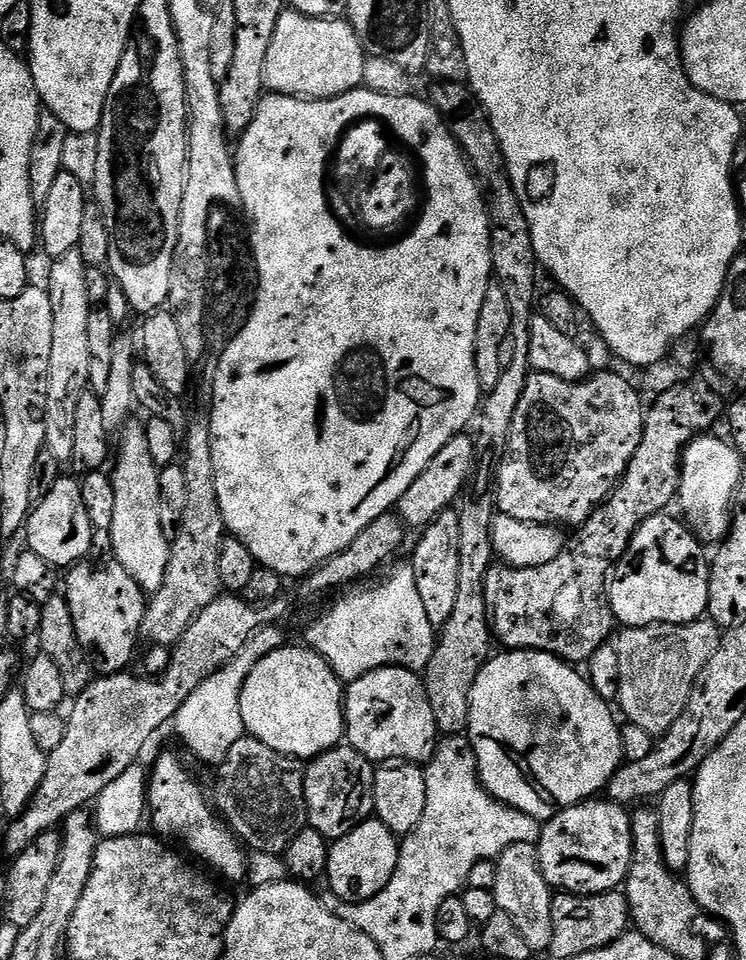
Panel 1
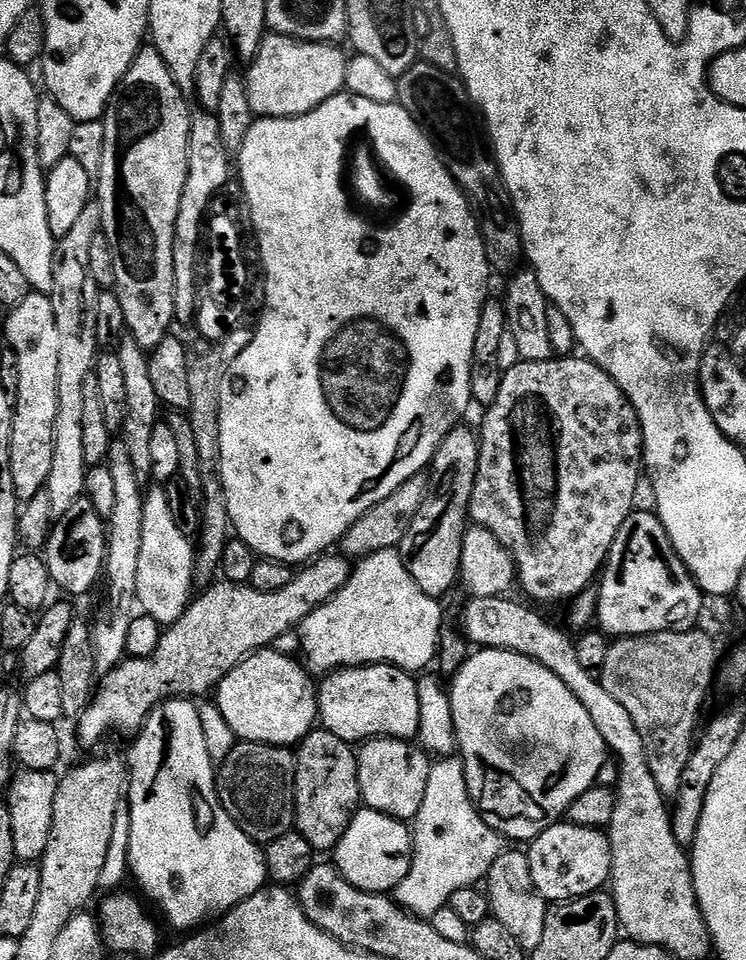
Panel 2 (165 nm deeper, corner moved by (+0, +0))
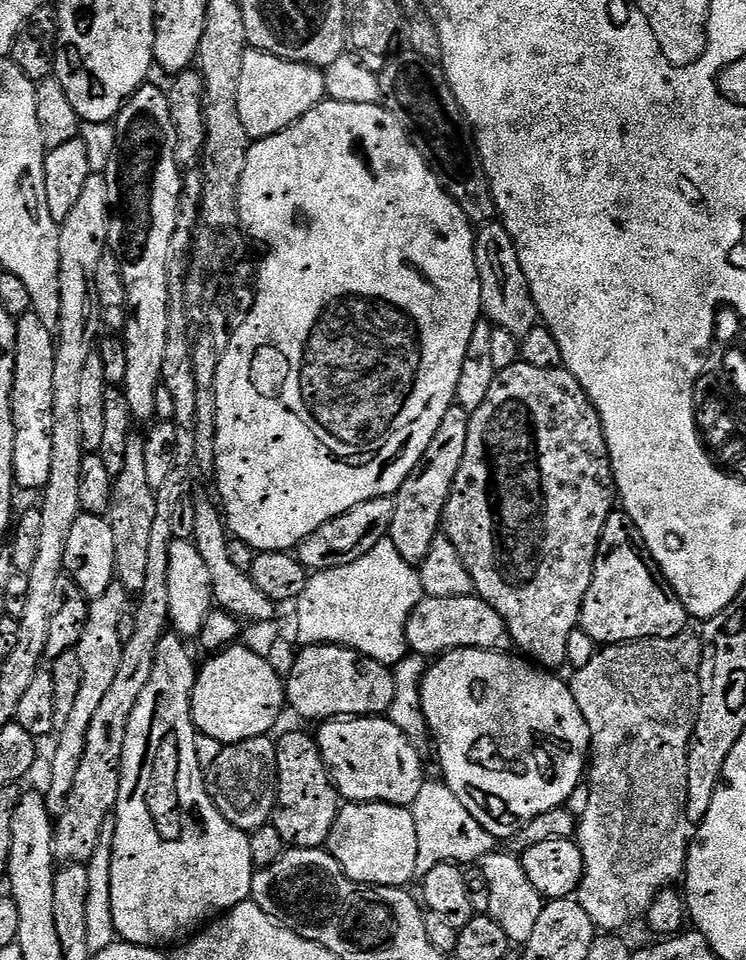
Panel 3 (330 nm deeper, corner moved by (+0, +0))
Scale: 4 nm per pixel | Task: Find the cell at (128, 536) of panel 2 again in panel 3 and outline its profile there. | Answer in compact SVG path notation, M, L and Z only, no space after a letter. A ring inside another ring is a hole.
M113 582L106 590L106 594L95 597L88 605L88 617L86 618L86 630L82 630L82 638L74 650L78 658L82 658L82 687L78 690L78 699L74 702L74 711L70 713L70 719L66 721L66 726L59 729L55 737L56 749L52 752L52 761L48 764L48 792L46 799L48 802L48 812L54 818L62 814L66 806L66 798L74 787L74 778L78 775L78 766L82 766L82 754L86 754L86 730L90 730L90 722L94 718L98 705L102 702L102 697L110 690L110 685L118 675L118 668L122 662L122 650L124 640L122 632L120 636L120 623L124 620L124 611L129 611L130 593L119 582Z

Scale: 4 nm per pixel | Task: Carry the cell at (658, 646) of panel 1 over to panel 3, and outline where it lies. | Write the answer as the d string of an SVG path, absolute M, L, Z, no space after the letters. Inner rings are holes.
M699 635L675 636L674 638L654 638L653 640L631 640L628 644L610 644L601 647L586 666L575 669L571 673L570 687L574 694L574 702L578 702L578 710L582 710L582 718L588 723L588 733L592 739L590 745L590 763L586 768L586 783L590 790L590 806L586 814L578 817L575 841L582 850L584 859L584 877L578 889L578 899L582 910L590 914L597 929L608 934L616 934L627 924L636 919L647 917L648 907L654 898L665 888L671 888L683 877L684 868L688 865L688 846L694 836L694 826L686 814L688 793L688 744L692 741L692 731L696 728L696 716L700 713L700 663L704 661L704 645ZM643 788L660 788L657 792L640 792Z

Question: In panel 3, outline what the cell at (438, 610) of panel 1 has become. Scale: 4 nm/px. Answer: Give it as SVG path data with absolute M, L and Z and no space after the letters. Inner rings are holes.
M457 404L446 412L442 423L430 438L430 446L426 446L426 454L418 462L418 466L406 478L406 482L396 491L394 506L394 522L390 522L387 539L394 542L394 547L406 562L419 566L430 554L430 546L436 537L441 535L444 507L450 498L450 490L454 478L458 474L458 466L462 466L462 454L466 454L466 437L469 433L471 415Z

